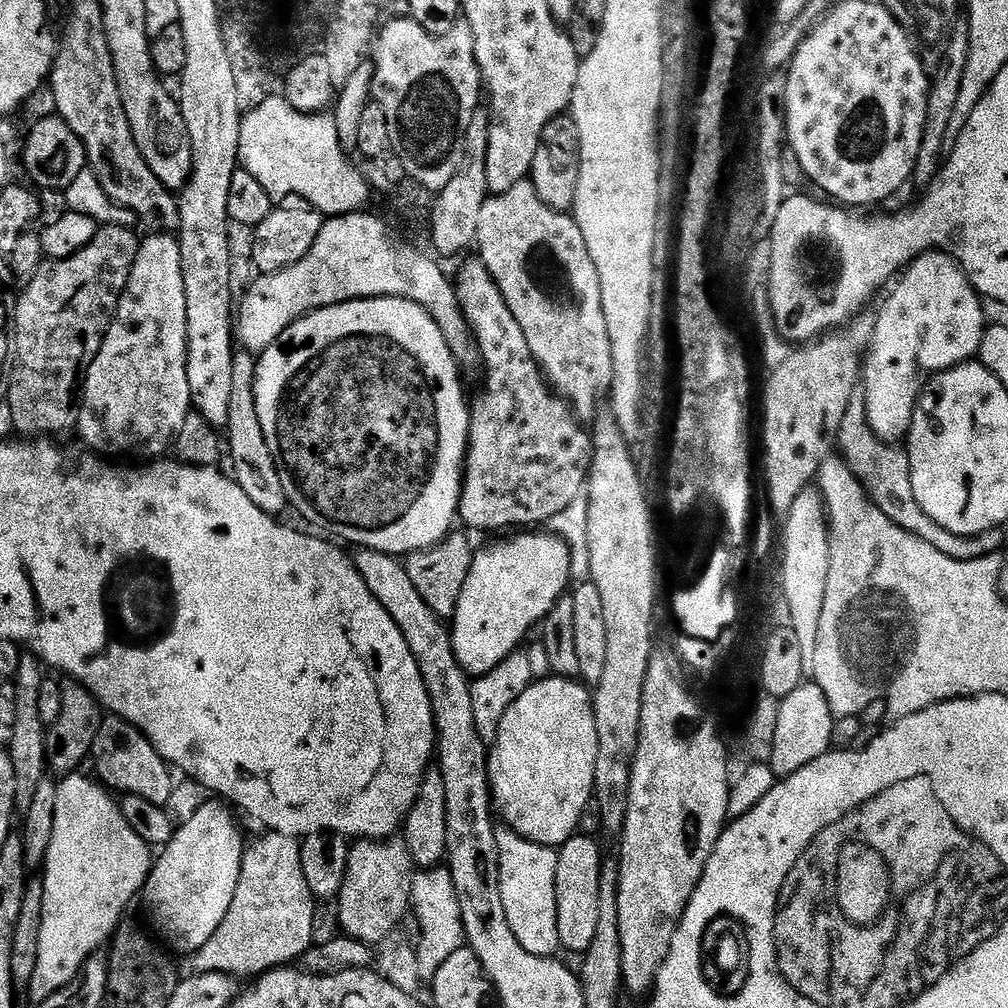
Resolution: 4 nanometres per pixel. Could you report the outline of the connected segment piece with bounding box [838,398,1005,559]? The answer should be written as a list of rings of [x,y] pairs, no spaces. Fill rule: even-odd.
[[[854,398],[850,406],[846,406],[846,414],[842,418],[842,426],[838,433],[839,444],[842,458],[847,461],[854,475],[860,479],[869,496],[897,524],[930,541],[944,553],[960,559],[985,556],[1003,549],[1005,531],[1003,527],[991,528],[977,536],[955,536],[950,530],[940,526],[934,518],[930,518],[930,514],[922,508],[918,498],[914,498],[914,482],[907,451],[895,443],[884,440],[872,429],[863,399]]]

